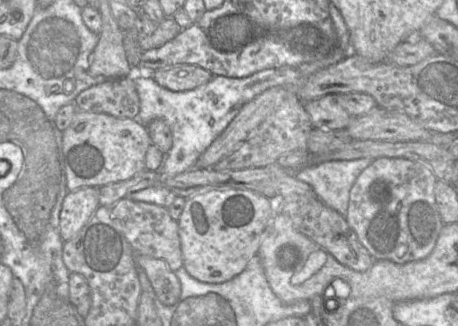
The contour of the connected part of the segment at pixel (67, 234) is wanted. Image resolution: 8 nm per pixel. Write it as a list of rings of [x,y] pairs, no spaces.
[[[87,187],[69,192],[60,212],[60,236],[64,242],[73,239],[100,206],[99,188]]]

